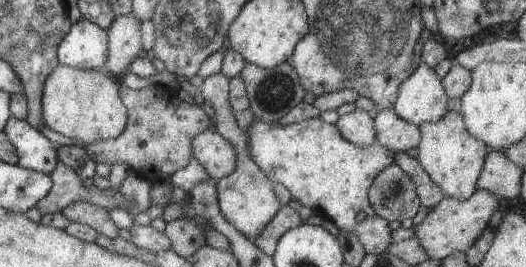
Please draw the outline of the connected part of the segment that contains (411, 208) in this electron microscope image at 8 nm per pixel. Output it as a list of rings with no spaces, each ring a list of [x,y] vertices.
[[[397,164],[383,168],[374,177],[367,197],[374,214],[386,222],[412,219],[420,206],[413,182]]]

